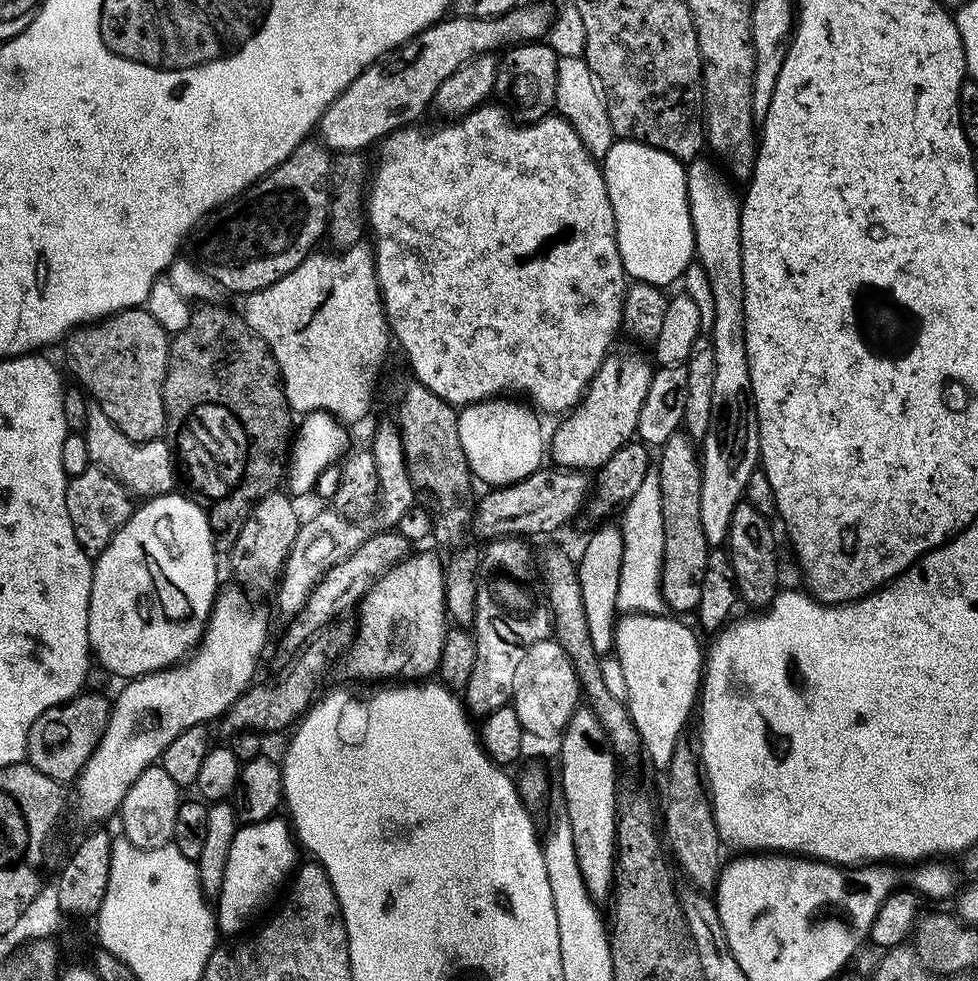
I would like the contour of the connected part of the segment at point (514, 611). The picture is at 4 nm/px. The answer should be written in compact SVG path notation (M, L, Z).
M520 538L494 539L478 560L474 613L476 661L466 685L469 709L501 707L509 699L514 670L518 669L525 649L553 635L553 615L536 601L532 589L532 554L523 542Z

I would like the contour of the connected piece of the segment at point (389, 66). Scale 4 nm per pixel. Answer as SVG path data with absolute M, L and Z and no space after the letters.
M517 6L485 20L453 15L436 21L414 39L407 40L362 70L362 74L358 74L334 102L330 102L318 125L319 143L336 154L363 153L364 148L372 143L373 147L399 128L415 125L419 121L416 119L435 101L438 86L442 86L458 66L476 56L495 53L495 48L539 41L547 37L553 19L554 12L548 8Z

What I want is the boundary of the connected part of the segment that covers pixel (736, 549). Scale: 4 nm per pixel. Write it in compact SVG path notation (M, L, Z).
M742 502L732 515L728 531L732 575L736 577L736 590L741 601L760 610L772 603L778 595L776 588L776 538L765 513Z

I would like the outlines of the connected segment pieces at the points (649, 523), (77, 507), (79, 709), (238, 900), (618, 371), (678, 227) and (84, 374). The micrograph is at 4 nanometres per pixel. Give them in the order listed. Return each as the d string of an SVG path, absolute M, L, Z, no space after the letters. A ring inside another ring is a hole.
M649 474L623 509L624 557L621 560L620 591L628 596L628 608L637 613L651 613L661 607L660 574L664 566L664 519L660 505L660 482Z
M89 466L85 472L71 477L66 490L66 510L70 510L70 522L74 526L74 534L78 538L80 547L90 558L101 556L106 546L111 542L112 535L130 519L134 511L133 497L123 484L118 483L113 476L108 475L102 468Z
M83 696L45 712L33 722L32 729L28 731L27 763L51 780L75 781L95 752L104 734L104 727L108 724L110 708L107 703L104 705L103 698Z
M277 818L248 822L237 827L225 863L224 881L218 893L218 928L221 933L232 932L239 924L244 924L256 912L263 896L268 896L288 876L296 852L292 849L294 832L287 823Z
M620 352L617 356L616 353L609 355L596 377L588 383L583 400L576 405L571 414L561 419L564 421L557 426L552 438L550 436L550 456L557 460L555 463L561 469L599 469L600 465L609 460L623 444L629 443L636 436L638 414L642 414L642 402L646 402L646 394L650 390L654 371L653 361L649 360L643 360L636 352Z
M613 139L602 157L604 185L614 210L616 245L624 271L633 281L657 286L677 283L694 260L684 169L670 154L633 140Z
M147 307L125 308L114 316L99 322L81 326L63 341L64 360L68 368L80 379L80 384L93 396L95 403L128 436L133 438L156 438L166 428L166 405L162 385L168 369L169 333L148 312Z

